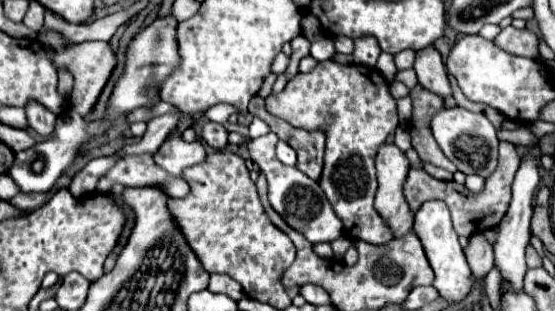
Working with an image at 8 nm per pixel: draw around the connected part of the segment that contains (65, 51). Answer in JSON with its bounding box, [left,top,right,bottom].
[39,32,117,116]

